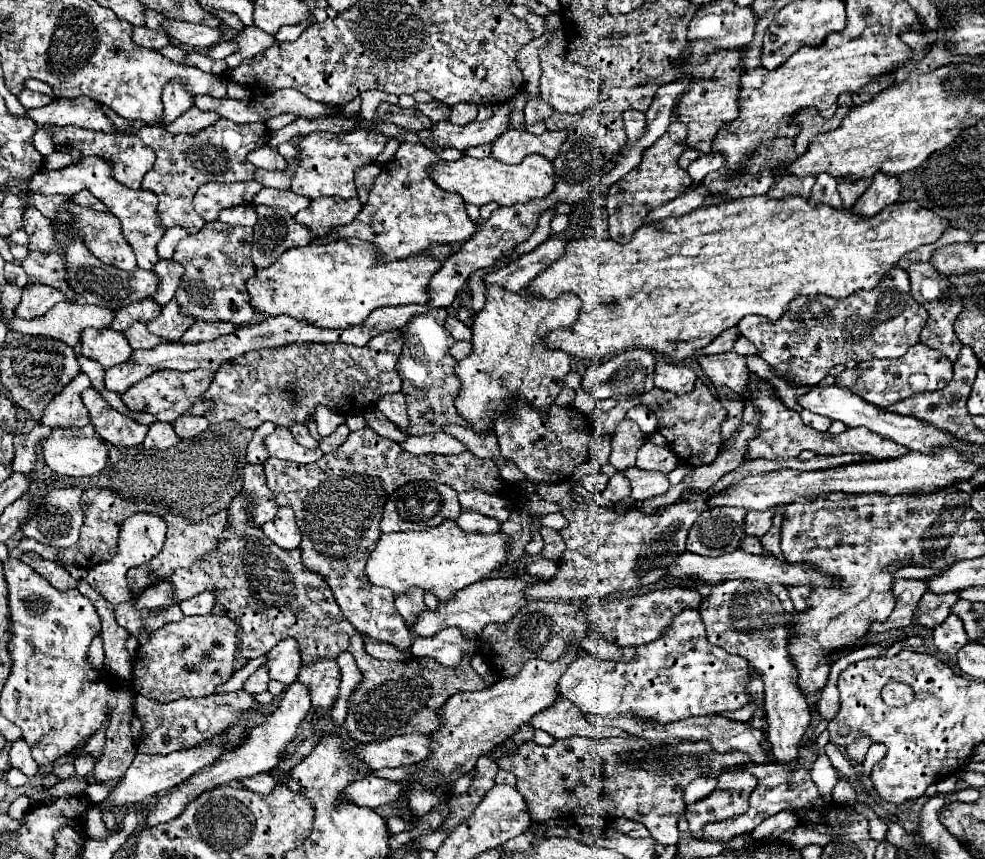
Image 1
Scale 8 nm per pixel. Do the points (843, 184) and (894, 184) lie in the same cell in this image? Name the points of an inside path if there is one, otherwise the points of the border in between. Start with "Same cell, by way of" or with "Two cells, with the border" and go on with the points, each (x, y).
Two cells, with the border (853, 208), (853, 206), (856, 204), (856, 201), (864, 194), (864, 191), (866, 191), (866, 189), (870, 187), (870, 179)

